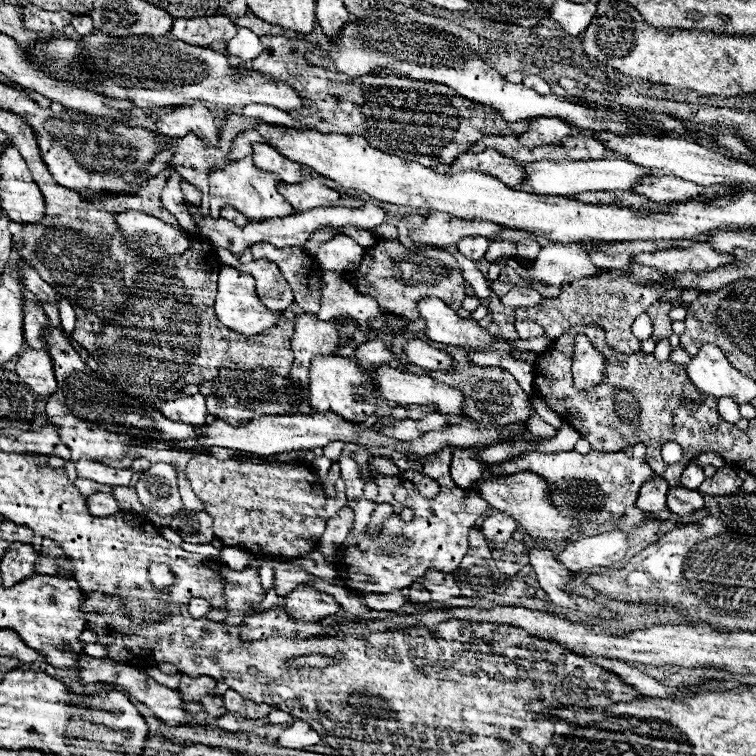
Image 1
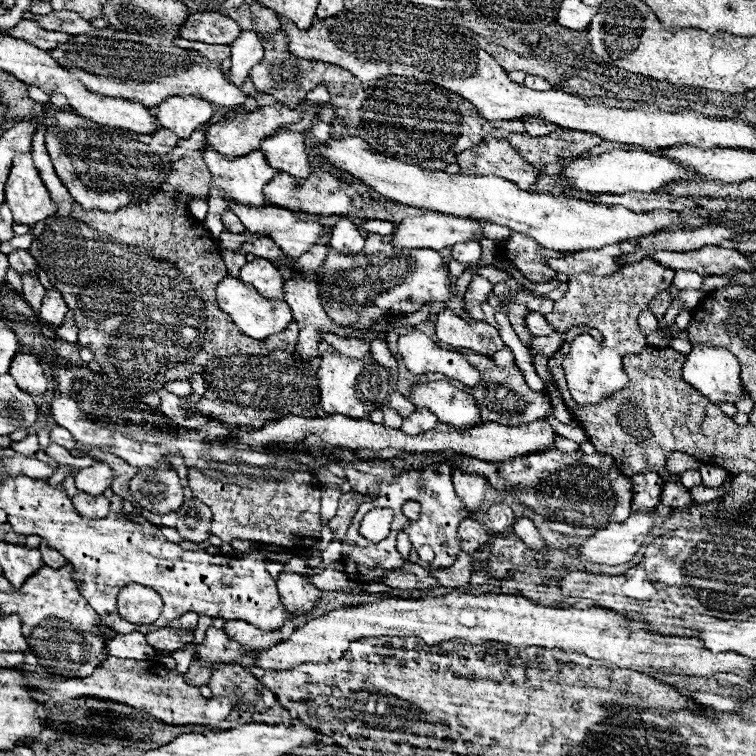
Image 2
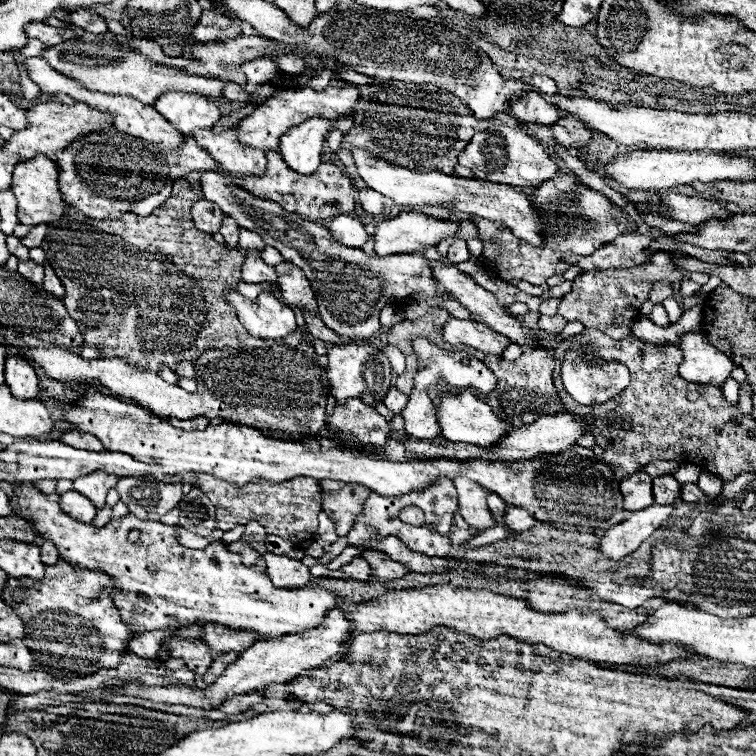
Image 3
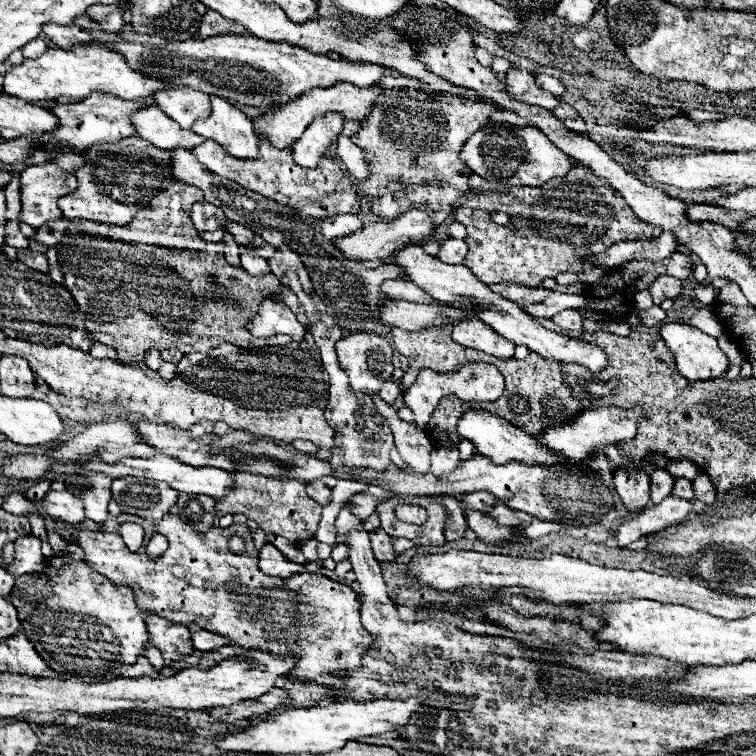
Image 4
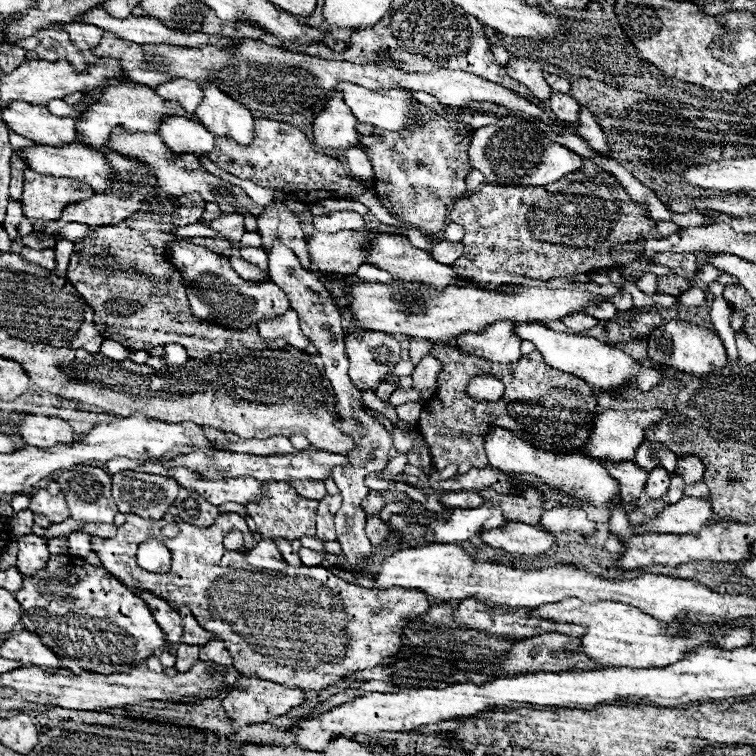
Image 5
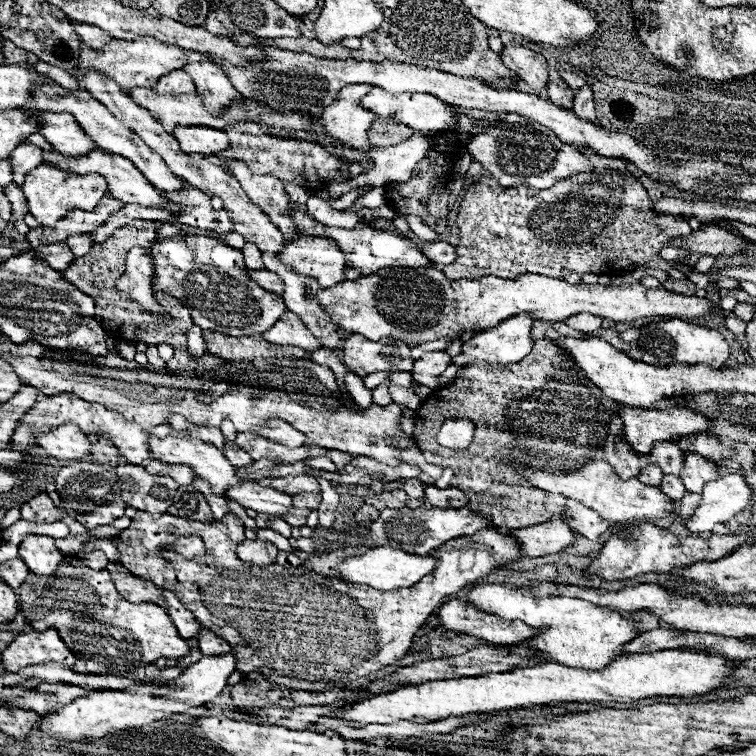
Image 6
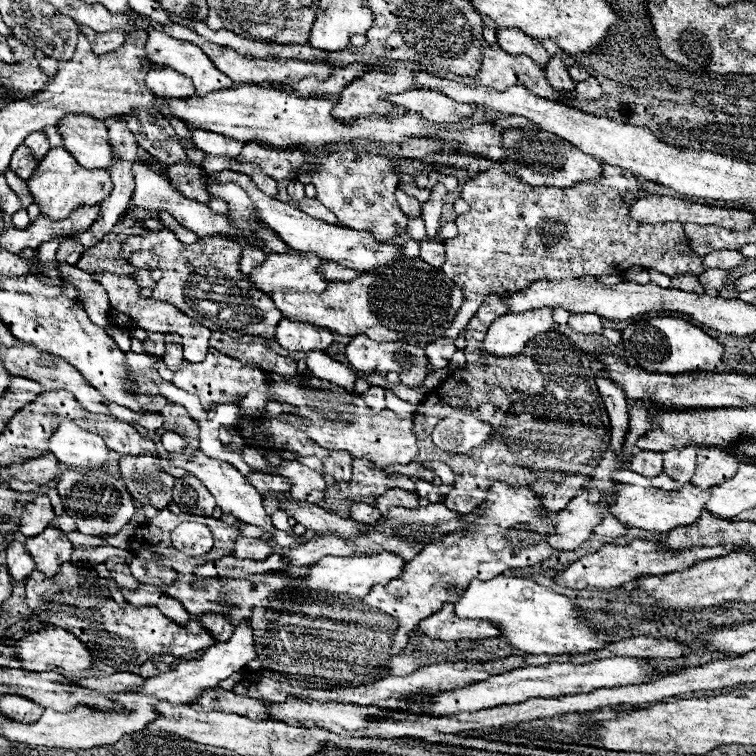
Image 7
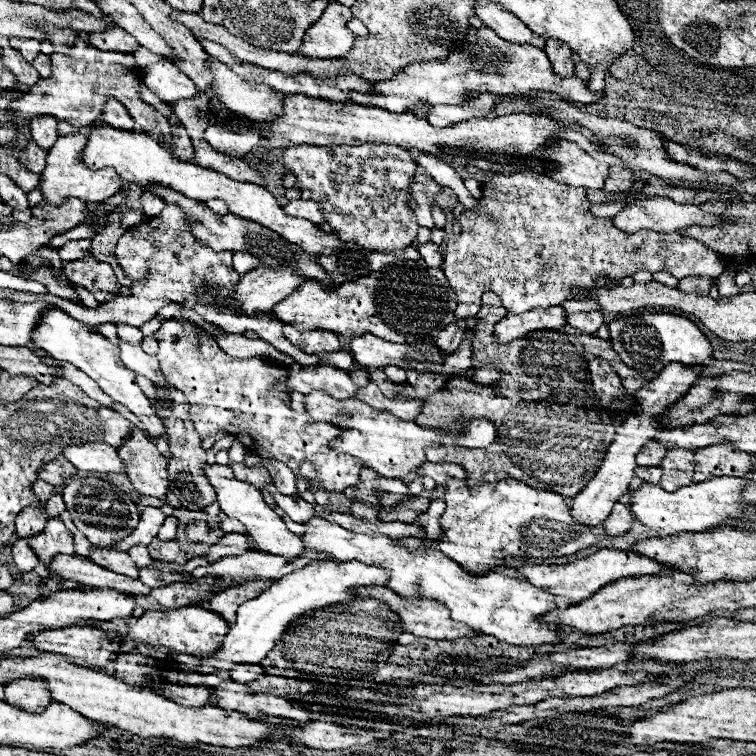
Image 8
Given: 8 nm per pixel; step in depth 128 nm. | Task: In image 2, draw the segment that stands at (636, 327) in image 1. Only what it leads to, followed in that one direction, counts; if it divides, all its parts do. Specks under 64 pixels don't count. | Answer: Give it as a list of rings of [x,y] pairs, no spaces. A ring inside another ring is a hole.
[[[644,310],[642,314],[640,314],[640,318],[638,318],[638,326],[640,326],[640,330],[642,330],[642,334],[652,334],[656,328],[658,328],[658,320],[654,318],[654,314],[650,314],[648,310]]]

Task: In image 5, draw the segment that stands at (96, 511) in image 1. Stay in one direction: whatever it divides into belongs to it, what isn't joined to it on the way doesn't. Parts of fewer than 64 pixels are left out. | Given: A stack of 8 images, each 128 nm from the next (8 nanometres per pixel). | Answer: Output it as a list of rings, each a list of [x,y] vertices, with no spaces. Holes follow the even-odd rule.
[[[38,490],[32,496],[30,508],[34,514],[42,514],[48,516],[52,522],[64,522],[66,518],[70,518],[70,510],[66,506],[66,498],[62,494],[52,496],[48,490]]]

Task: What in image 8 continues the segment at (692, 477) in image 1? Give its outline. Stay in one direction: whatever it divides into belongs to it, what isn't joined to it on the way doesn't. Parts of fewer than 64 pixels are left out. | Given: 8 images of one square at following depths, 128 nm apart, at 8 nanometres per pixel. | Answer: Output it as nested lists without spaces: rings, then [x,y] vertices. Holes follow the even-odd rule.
[[[730,442],[698,448],[696,450],[696,470],[694,470],[692,480],[706,482],[716,476],[744,476],[750,464],[748,460],[750,456],[736,450],[736,446],[730,446]]]

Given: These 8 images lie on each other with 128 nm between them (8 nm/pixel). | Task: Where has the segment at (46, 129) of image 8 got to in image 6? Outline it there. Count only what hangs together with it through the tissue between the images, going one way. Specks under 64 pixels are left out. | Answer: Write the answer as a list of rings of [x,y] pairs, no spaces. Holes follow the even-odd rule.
[[[20,144],[10,154],[10,164],[12,164],[12,176],[14,176],[12,182],[16,186],[22,186],[24,174],[28,174],[32,168],[42,164],[42,148],[34,144]]]

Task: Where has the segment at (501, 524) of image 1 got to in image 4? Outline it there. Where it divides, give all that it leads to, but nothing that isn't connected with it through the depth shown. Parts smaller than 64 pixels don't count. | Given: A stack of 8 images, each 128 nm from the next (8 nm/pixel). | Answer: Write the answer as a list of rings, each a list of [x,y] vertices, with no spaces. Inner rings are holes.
[[[474,492],[462,498],[462,506],[470,506],[474,510],[490,510],[490,506],[496,506],[496,498],[490,492]]]

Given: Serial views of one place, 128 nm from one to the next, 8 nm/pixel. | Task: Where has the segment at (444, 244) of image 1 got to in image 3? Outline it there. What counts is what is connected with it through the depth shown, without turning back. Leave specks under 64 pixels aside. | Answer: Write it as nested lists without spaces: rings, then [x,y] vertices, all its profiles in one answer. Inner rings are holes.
[[[402,212],[390,220],[384,220],[376,226],[376,234],[372,236],[376,246],[376,254],[378,256],[390,256],[390,254],[410,254],[410,252],[420,252],[428,246],[436,246],[440,244],[444,238],[454,238],[458,234],[458,222],[452,220],[438,220],[426,214],[418,214],[418,212]]]

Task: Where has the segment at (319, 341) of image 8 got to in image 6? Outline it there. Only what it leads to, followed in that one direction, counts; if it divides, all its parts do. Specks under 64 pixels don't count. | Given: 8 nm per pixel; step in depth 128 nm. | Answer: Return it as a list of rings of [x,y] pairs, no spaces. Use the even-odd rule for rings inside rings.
[[[286,310],[286,314],[270,330],[266,330],[262,336],[264,336],[264,340],[268,340],[272,344],[298,346],[298,348],[304,348],[310,352],[320,348],[320,342],[310,334],[310,330],[306,330],[302,320],[290,310]]]

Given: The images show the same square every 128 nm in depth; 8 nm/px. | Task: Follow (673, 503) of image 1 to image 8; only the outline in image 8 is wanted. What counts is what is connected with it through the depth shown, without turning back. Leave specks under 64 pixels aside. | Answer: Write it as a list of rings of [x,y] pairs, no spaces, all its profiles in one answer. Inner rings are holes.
[[[650,440],[636,456],[636,464],[638,466],[660,466],[660,462],[664,460],[666,456],[666,448],[660,444],[660,442],[654,442]]]

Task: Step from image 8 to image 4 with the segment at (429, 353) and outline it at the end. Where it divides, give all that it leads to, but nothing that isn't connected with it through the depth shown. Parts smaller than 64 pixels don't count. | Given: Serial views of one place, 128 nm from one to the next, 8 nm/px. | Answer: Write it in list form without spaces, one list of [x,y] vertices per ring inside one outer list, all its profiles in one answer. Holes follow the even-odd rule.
[[[350,334],[348,338],[342,338],[336,342],[336,354],[338,354],[340,366],[346,370],[348,378],[350,378],[350,388],[354,392],[364,392],[364,394],[372,396],[376,392],[380,392],[382,384],[392,378],[394,350],[384,338],[380,338],[376,334]]]

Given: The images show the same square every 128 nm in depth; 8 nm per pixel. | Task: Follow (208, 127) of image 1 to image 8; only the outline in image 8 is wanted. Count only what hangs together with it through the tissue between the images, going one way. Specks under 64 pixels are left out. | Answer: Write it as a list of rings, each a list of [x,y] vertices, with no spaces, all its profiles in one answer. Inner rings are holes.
[[[162,59],[144,70],[144,84],[164,102],[178,102],[196,96],[196,86],[168,59]]]

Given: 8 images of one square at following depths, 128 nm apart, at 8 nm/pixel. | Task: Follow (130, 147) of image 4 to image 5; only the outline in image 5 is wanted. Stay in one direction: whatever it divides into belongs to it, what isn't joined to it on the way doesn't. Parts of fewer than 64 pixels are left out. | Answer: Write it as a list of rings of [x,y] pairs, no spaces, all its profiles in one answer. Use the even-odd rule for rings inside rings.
[[[106,150],[106,160],[108,164],[112,166],[112,172],[118,176],[118,182],[114,184],[114,188],[108,188],[106,192],[100,192],[100,194],[94,194],[92,198],[86,198],[86,200],[80,200],[80,202],[74,202],[70,206],[66,206],[62,218],[58,222],[48,222],[46,224],[46,230],[40,234],[40,238],[56,238],[56,232],[68,224],[68,222],[80,222],[80,224],[86,224],[86,226],[110,226],[110,224],[118,224],[126,218],[130,218],[142,202],[148,200],[148,196],[154,196],[156,194],[156,178],[150,170],[146,170],[142,164],[138,164],[138,160],[130,160],[122,154],[116,154],[112,150]]]

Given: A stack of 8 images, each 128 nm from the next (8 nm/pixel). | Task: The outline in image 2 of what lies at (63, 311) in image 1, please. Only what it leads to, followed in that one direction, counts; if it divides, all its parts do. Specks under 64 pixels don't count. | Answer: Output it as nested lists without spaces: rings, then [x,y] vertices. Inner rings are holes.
[[[71,310],[66,313],[64,324],[62,324],[56,332],[58,332],[58,336],[60,336],[64,342],[68,342],[68,344],[74,344],[74,342],[76,342],[78,328],[76,328],[76,324],[74,324],[74,313]]]

